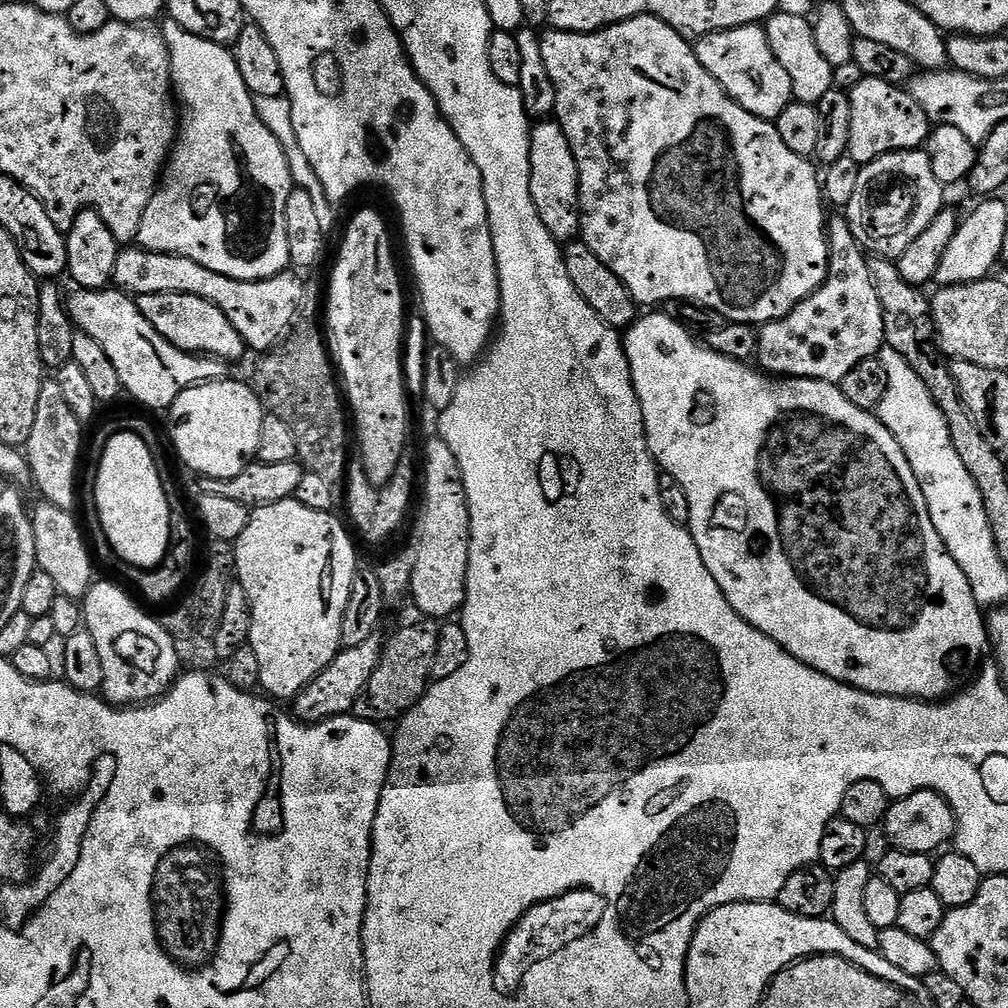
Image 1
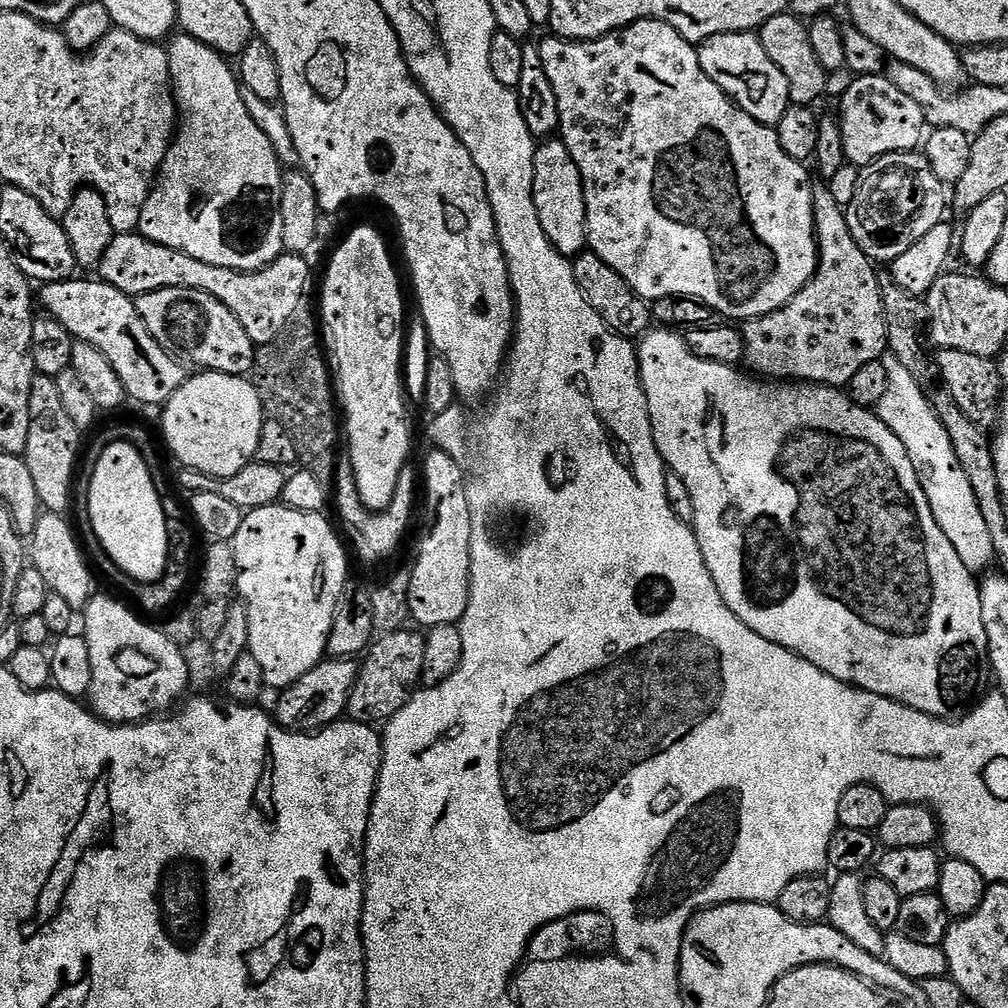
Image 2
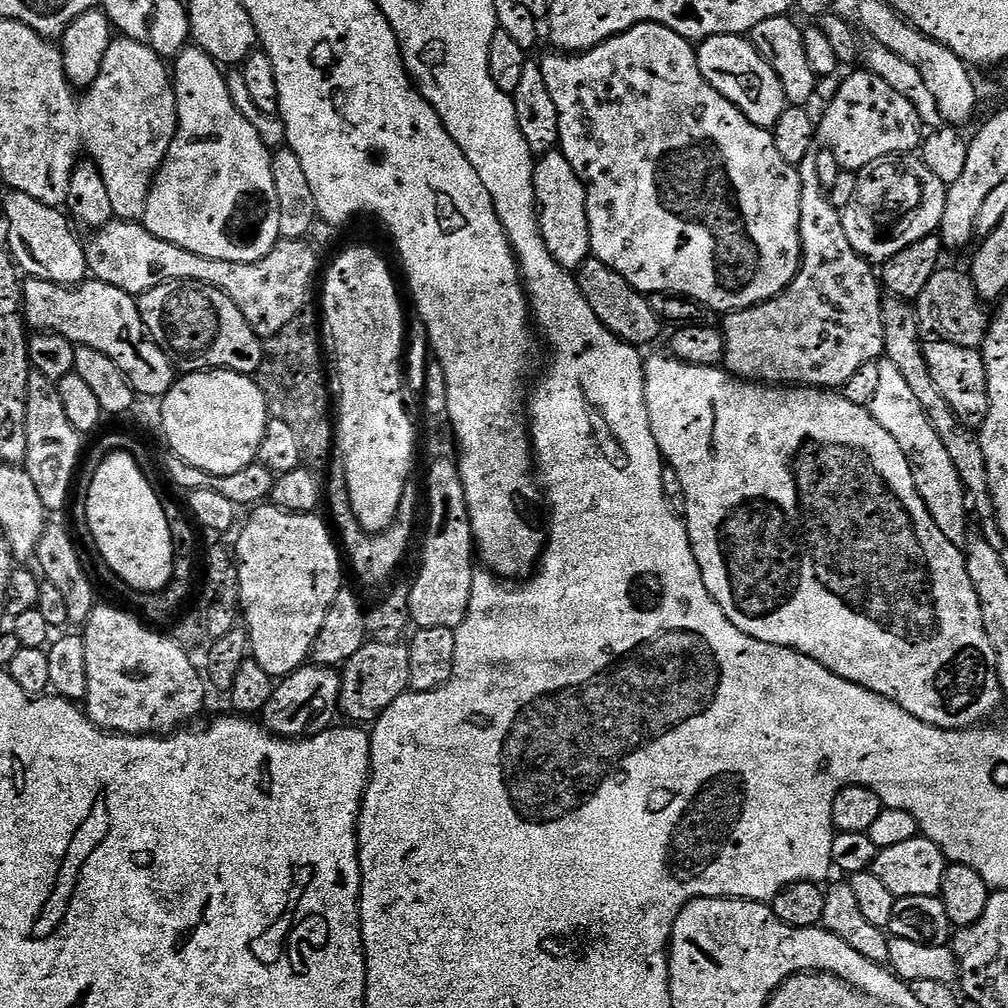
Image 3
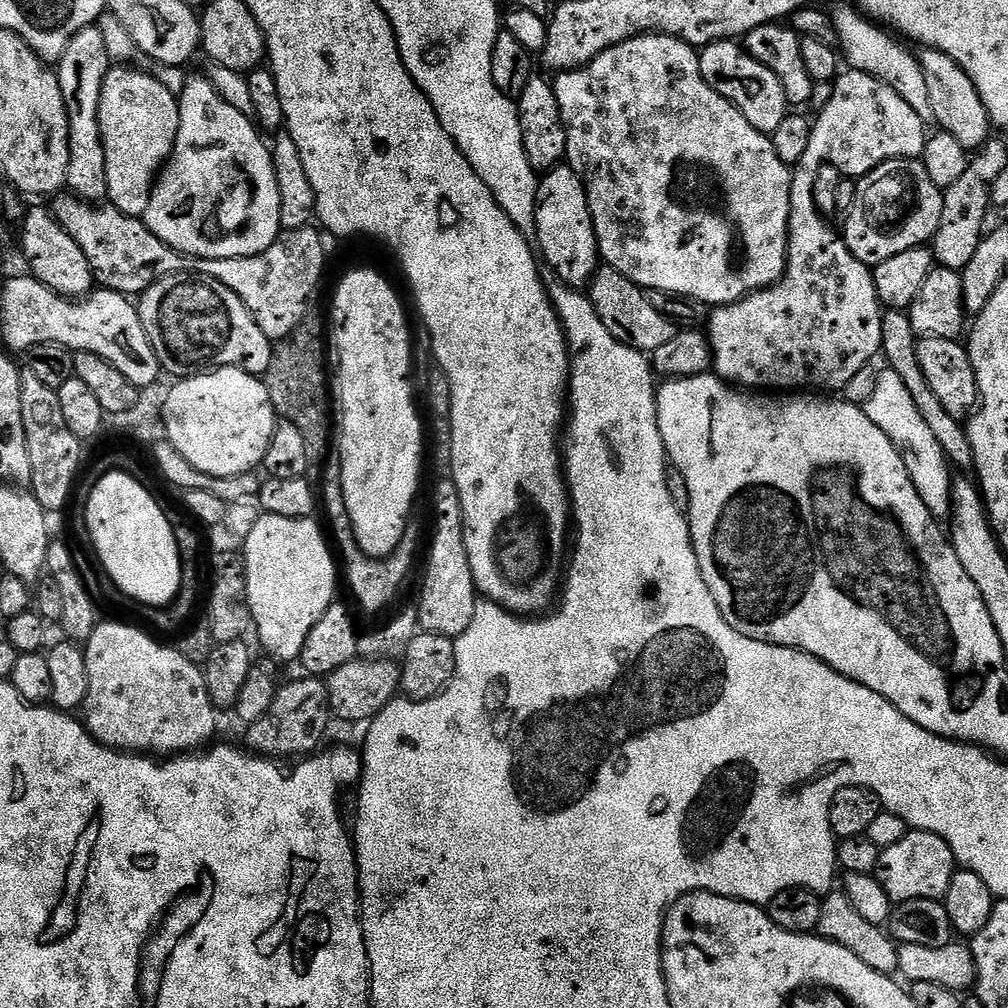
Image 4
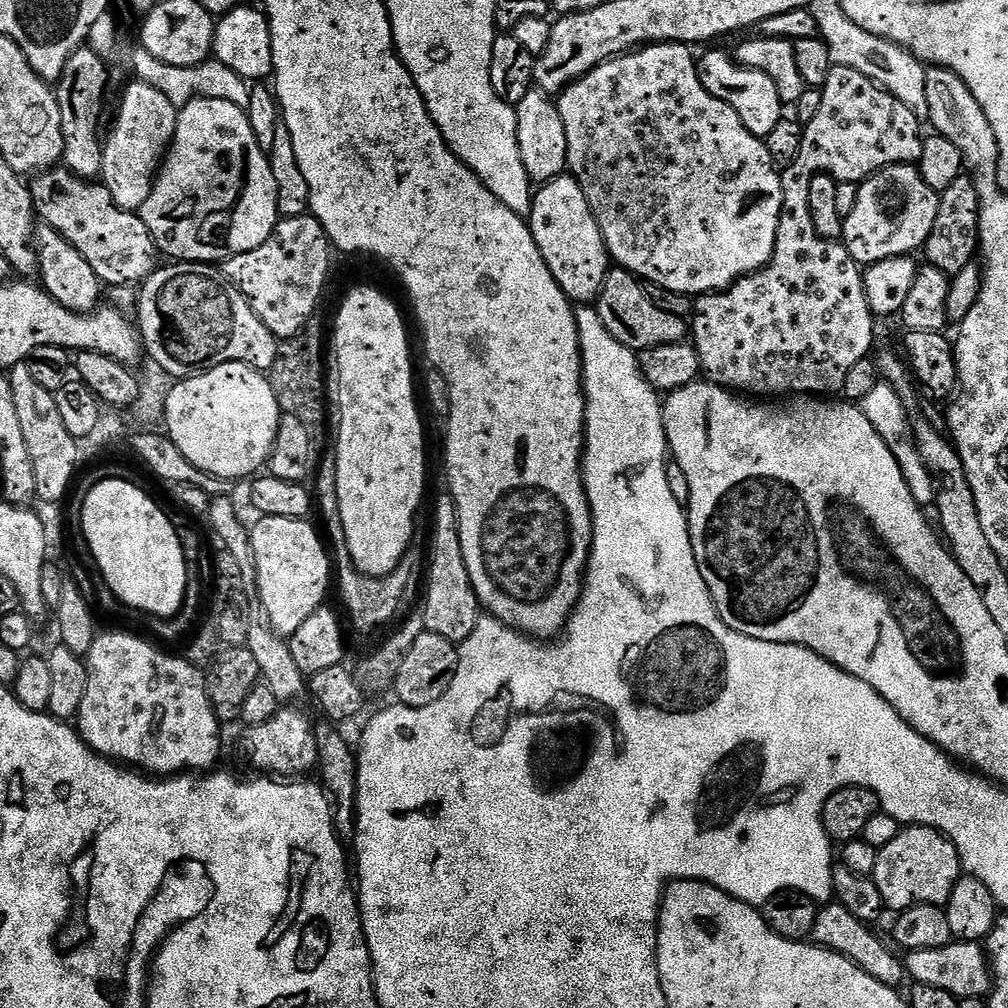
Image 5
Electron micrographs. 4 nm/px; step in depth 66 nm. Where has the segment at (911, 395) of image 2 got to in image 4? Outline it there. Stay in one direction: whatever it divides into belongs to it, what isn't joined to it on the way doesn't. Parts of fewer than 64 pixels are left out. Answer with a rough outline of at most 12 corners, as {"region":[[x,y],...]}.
{"region":[[885,367],[864,413],[890,438],[937,518],[953,469],[902,378]]}

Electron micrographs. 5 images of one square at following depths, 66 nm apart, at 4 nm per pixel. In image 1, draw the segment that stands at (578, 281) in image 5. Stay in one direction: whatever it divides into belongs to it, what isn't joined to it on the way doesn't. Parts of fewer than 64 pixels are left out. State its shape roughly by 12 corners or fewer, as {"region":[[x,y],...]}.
{"region":[[552,118],[530,131],[530,194],[555,240],[580,236],[580,179]]}

